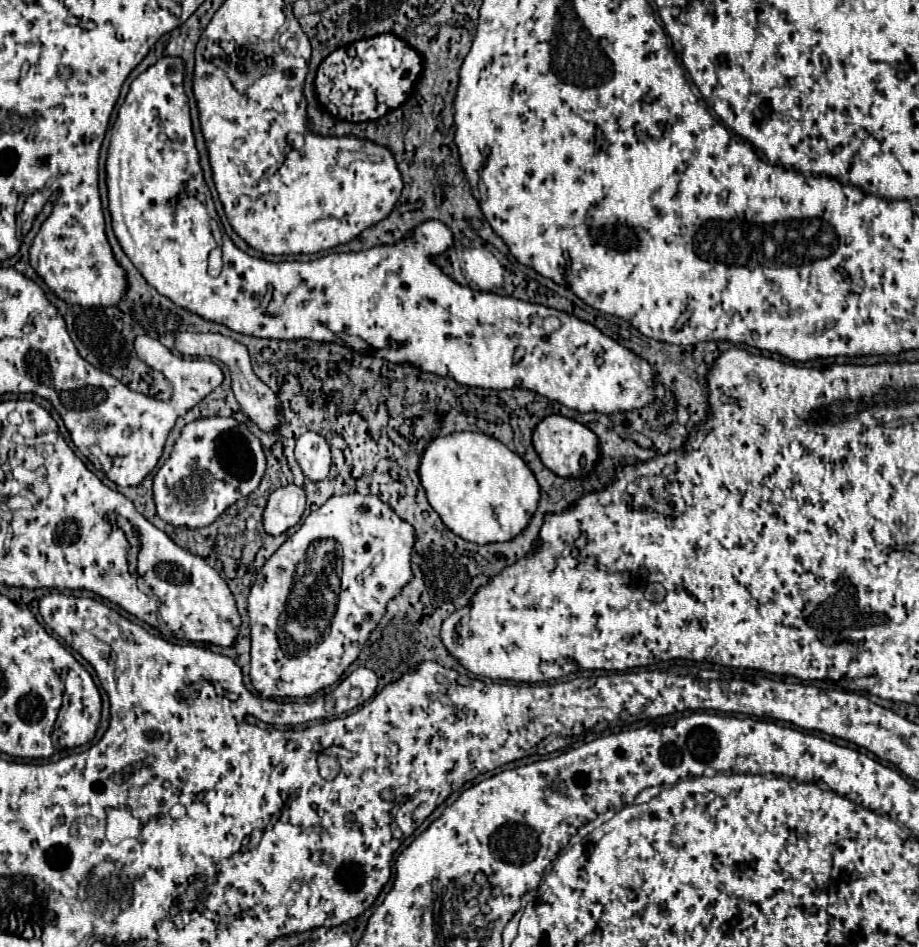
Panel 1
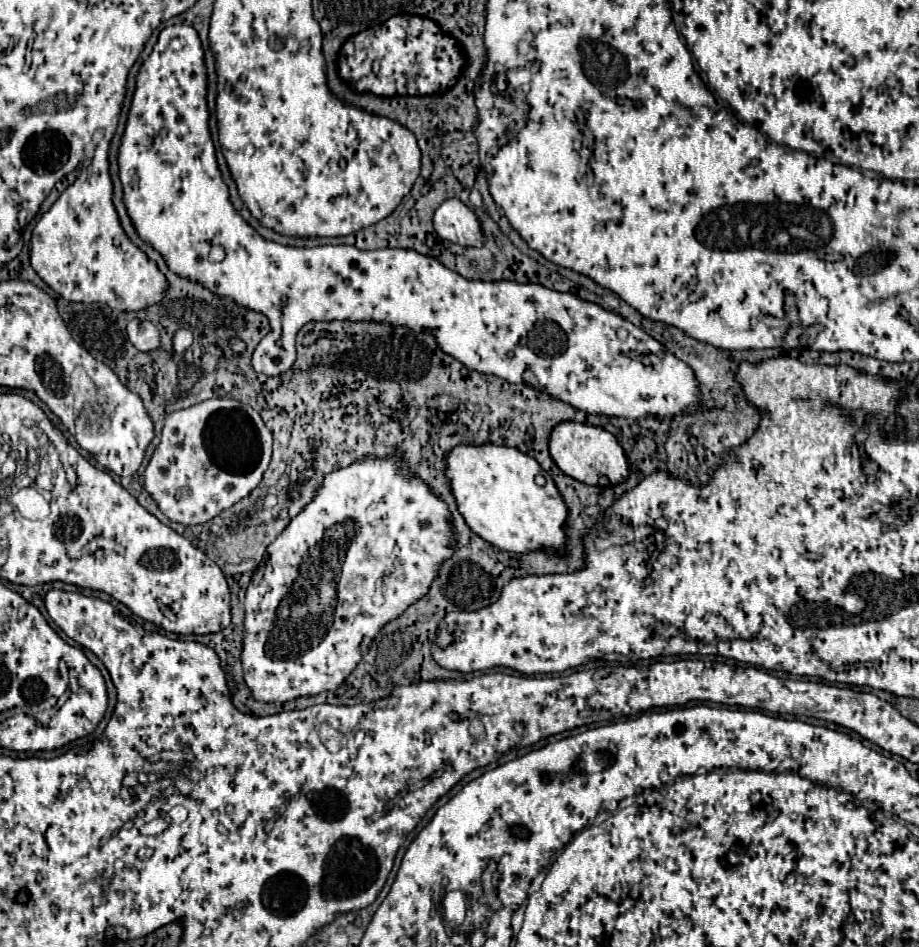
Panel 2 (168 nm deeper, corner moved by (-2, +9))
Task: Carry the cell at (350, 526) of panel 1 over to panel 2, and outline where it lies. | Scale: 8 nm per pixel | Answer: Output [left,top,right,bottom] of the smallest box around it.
[242,451,454,703]

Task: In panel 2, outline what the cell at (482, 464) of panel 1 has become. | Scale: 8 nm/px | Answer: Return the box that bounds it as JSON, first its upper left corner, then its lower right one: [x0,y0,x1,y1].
[448,445,568,553]

